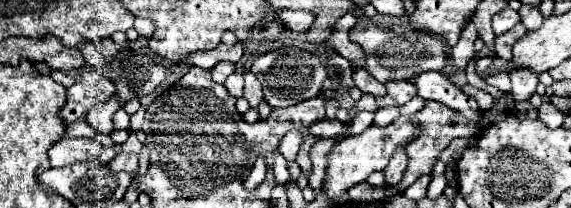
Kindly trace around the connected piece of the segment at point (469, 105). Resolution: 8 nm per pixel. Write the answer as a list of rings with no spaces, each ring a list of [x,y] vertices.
[[[425,72],[419,78],[413,78],[417,86],[417,94],[425,100],[441,102],[465,116],[467,122],[479,122],[479,104],[473,96],[467,96],[461,86],[457,86],[447,74],[441,72]]]

